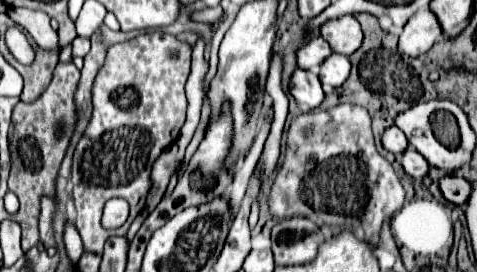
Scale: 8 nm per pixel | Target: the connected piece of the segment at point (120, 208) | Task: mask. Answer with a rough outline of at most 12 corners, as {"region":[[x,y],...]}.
{"region":[[123,198],[105,202],[103,228],[123,226],[129,204]]}

